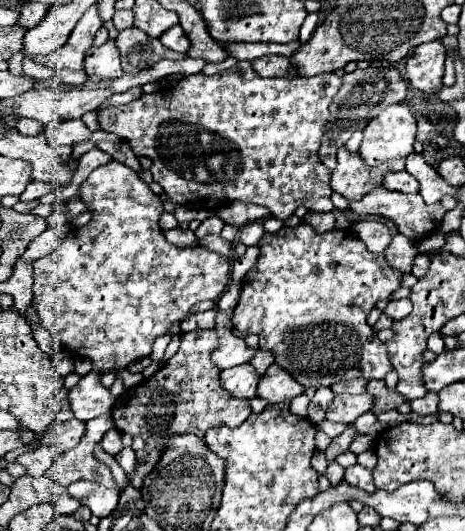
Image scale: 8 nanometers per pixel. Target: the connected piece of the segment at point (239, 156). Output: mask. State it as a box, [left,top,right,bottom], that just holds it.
[99,61,349,229]

